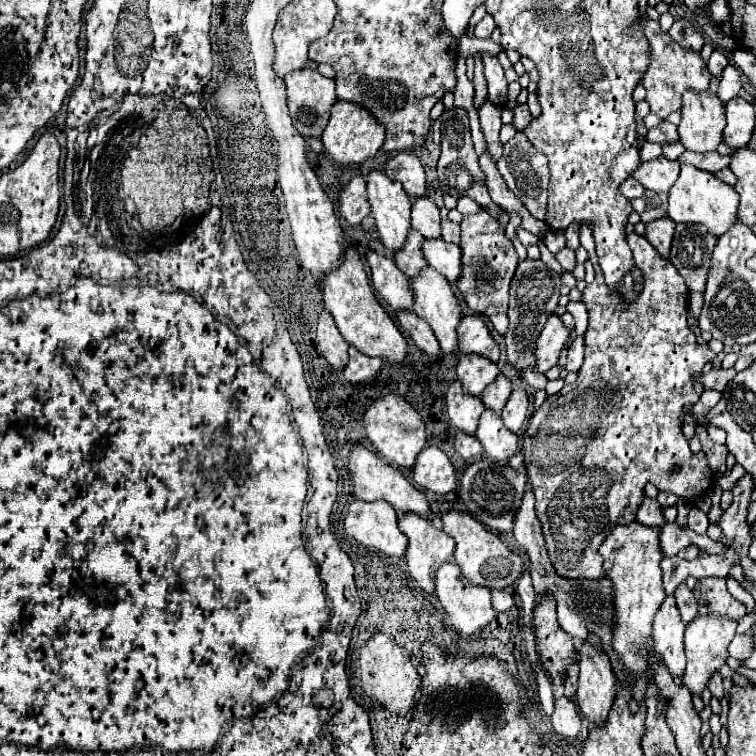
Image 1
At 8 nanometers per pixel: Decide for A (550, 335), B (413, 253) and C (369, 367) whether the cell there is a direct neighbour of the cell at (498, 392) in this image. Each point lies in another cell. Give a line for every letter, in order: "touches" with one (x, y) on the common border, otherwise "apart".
A: apart
B: apart
C: apart

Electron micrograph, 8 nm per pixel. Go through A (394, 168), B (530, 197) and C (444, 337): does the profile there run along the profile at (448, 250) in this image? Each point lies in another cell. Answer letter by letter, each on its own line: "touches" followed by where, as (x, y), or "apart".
A: apart
B: apart
C: touches (439, 272)

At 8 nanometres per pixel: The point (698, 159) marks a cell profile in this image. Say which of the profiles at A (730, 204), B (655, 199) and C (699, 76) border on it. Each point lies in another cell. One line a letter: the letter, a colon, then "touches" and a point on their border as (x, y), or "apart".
A: touches (697, 166)
B: apart
C: apart

